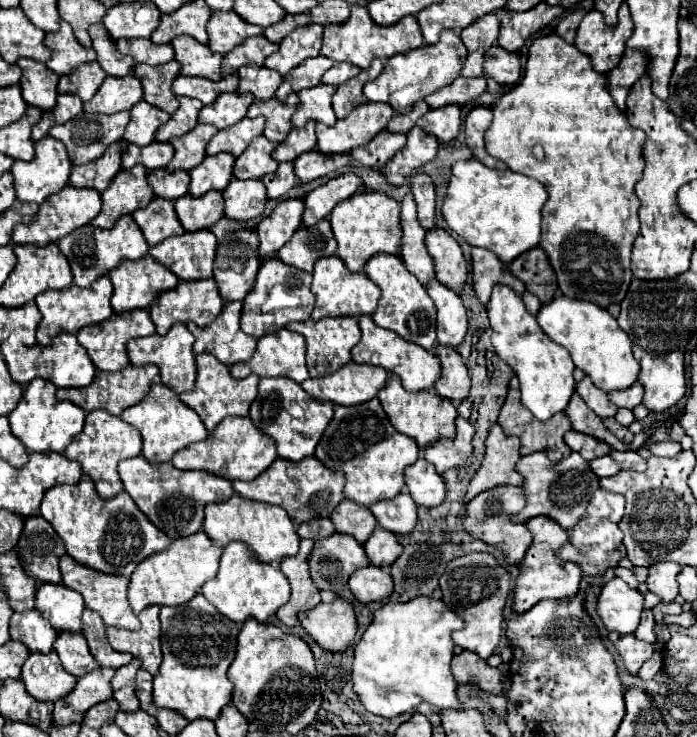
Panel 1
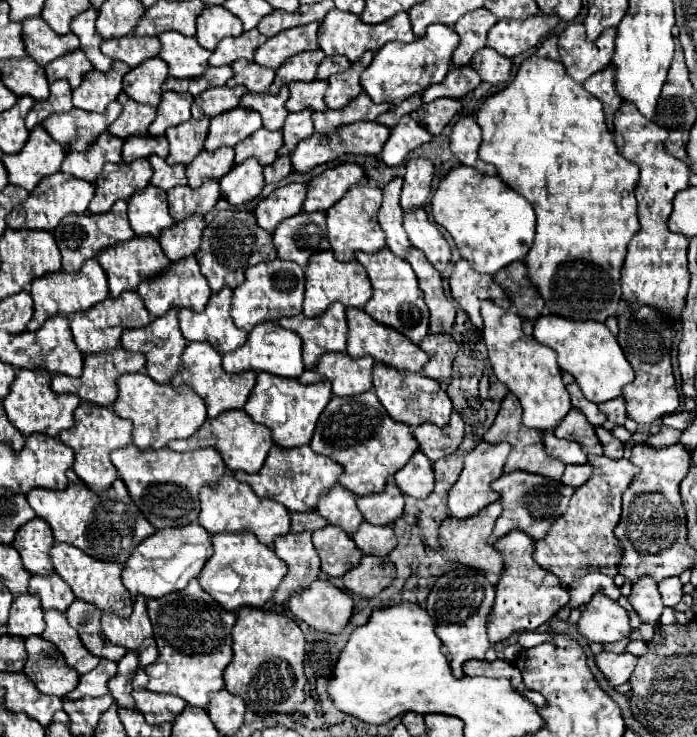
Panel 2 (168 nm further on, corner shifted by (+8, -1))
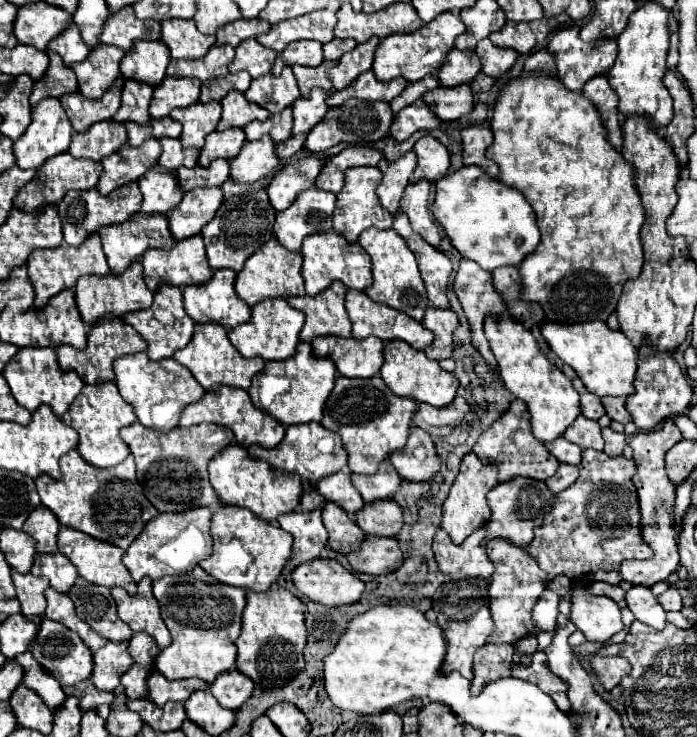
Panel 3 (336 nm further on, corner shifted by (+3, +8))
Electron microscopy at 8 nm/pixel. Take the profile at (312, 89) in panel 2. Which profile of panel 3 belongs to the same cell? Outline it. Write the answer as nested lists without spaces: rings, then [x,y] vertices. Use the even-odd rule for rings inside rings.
[[[324,61],[324,63],[318,65],[318,67],[302,67],[302,65],[292,67],[302,97],[306,97],[306,95],[310,93],[310,89],[314,89],[314,87],[322,87],[322,89],[326,89],[326,91],[332,89],[330,79],[326,77],[328,65],[336,65],[336,61]]]

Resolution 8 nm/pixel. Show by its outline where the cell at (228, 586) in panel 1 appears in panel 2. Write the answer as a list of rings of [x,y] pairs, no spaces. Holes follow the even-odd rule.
[[[221,532],[213,536],[211,542],[213,556],[199,574],[199,584],[213,596],[213,600],[217,600],[225,610],[237,612],[243,606],[261,608],[267,600],[273,598],[275,590],[285,578],[287,568],[269,546],[259,544],[251,532]]]

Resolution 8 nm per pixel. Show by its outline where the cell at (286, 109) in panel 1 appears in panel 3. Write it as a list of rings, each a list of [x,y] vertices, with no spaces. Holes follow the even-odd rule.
[[[284,67],[278,77],[264,75],[264,77],[252,79],[250,89],[246,91],[246,99],[250,99],[252,103],[258,103],[270,113],[280,113],[282,109],[290,107],[298,97],[300,97],[298,83],[290,67]]]

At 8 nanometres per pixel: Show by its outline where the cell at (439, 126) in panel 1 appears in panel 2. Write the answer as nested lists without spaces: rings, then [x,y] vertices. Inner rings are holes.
[[[437,98],[431,104],[423,104],[419,110],[415,110],[411,116],[417,120],[425,130],[433,136],[439,136],[443,128],[453,120],[453,116],[461,112],[461,102],[453,98]]]

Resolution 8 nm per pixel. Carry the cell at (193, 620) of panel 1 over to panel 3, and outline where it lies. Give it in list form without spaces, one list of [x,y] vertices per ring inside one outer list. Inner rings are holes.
[[[198,565],[186,575],[166,577],[166,579],[154,581],[154,595],[160,603],[162,619],[168,627],[168,631],[172,633],[172,645],[162,649],[160,655],[156,657],[156,669],[166,679],[172,681],[172,679],[196,677],[196,679],[202,679],[206,683],[212,683],[216,675],[220,675],[222,671],[228,671],[230,667],[236,667],[236,645],[234,645],[234,641],[240,635],[240,617],[242,617],[242,611],[244,611],[244,605],[246,605],[246,599],[244,599],[246,591],[244,589],[218,583],[212,575],[208,575]]]

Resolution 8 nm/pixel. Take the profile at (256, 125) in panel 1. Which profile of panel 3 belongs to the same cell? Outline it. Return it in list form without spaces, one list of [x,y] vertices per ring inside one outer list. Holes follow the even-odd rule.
[[[230,91],[220,103],[222,103],[222,119],[218,123],[218,131],[230,127],[246,127],[246,123],[254,119],[264,121],[266,117],[270,117],[270,113],[264,107],[250,103],[240,91]]]

